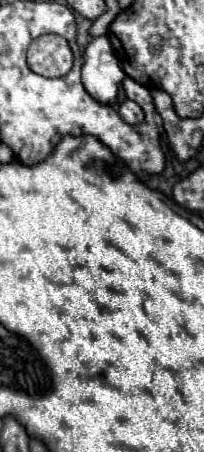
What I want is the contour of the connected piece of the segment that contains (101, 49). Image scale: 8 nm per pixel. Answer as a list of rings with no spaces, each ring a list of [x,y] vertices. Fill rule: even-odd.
[[[93,37],[85,45],[81,67],[81,81],[87,93],[101,103],[113,103],[117,99],[117,89],[123,79],[125,71],[121,69],[113,53],[109,37]]]

